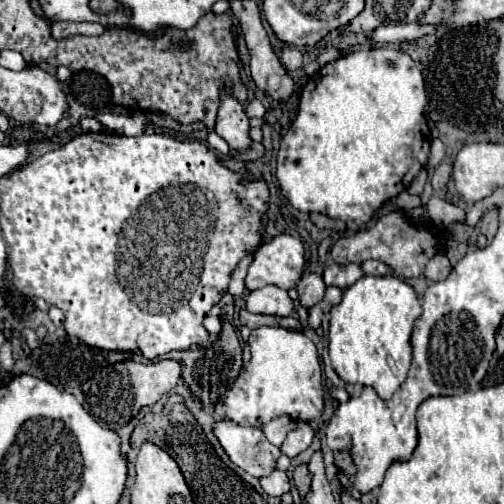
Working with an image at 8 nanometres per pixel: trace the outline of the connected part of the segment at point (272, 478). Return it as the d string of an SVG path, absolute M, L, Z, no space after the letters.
M273 470L267 478L261 478L261 486L269 496L283 496L285 492L291 492L291 482L281 470Z

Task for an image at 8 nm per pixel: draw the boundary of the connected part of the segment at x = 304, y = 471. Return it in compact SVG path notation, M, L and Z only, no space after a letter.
M301 464L301 466L295 468L295 472L293 472L293 482L295 482L301 498L305 498L305 496L309 494L309 490L311 490L311 472L309 472L307 464Z

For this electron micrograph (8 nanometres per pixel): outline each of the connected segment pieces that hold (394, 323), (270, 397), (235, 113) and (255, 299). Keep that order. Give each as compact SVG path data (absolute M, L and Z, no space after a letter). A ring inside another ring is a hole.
M393 274L387 276L361 276L353 286L343 292L343 300L331 308L331 326L329 326L329 356L335 372L341 380L349 384L363 384L375 388L375 392L389 400L393 392L405 382L411 366L411 332L415 320L421 316L421 302L415 290Z
M261 326L249 336L251 362L225 396L225 416L241 426L263 428L269 420L289 414L295 422L313 422L323 414L323 378L315 344L303 334L281 326Z
M223 84L221 106L215 120L215 132L235 150L249 148L249 118L245 116L243 104L231 94L231 88Z
M263 286L247 296L247 310L257 314L289 316L293 310L293 300L289 298L287 290L279 286Z

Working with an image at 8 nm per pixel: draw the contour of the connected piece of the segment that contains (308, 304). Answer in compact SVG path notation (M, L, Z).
M305 272L301 276L301 280L297 282L297 292L299 292L299 304L309 310L309 308L313 308L315 304L319 304L323 300L325 282L319 274Z

